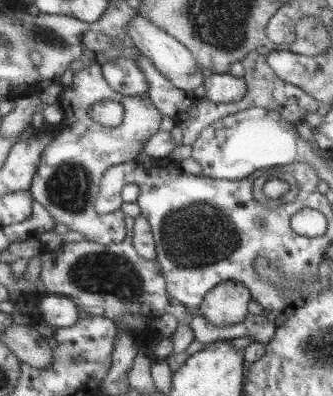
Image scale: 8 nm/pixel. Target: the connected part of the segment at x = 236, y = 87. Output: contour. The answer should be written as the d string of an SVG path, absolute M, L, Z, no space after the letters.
M212 72L211 76L204 81L207 99L214 103L234 103L239 101L247 93L245 77L225 72Z

